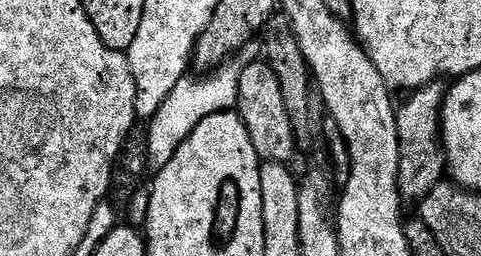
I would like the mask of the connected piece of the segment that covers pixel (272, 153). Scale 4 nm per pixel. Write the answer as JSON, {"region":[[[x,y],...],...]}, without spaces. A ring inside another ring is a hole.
{"region":[[[264,59],[240,66],[235,111],[245,124],[247,135],[251,137],[251,143],[262,162],[289,163],[293,153],[298,152],[296,133],[292,130],[291,122],[287,117],[282,88],[275,72]]]}

